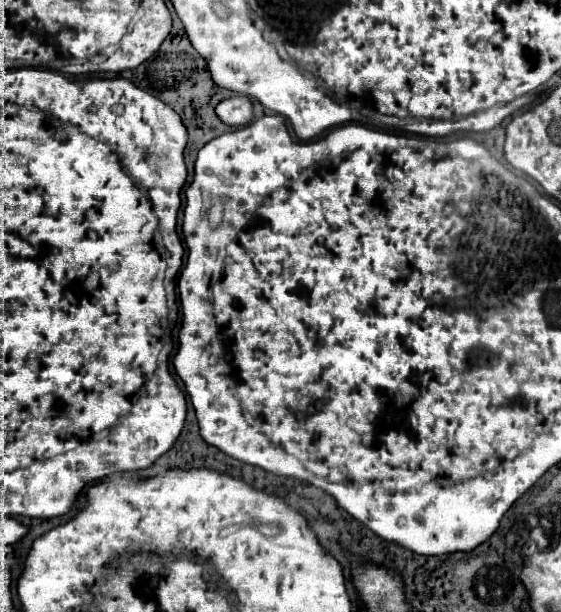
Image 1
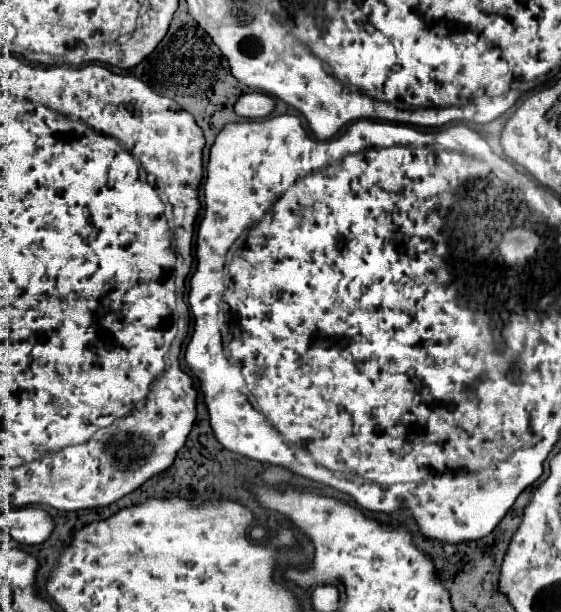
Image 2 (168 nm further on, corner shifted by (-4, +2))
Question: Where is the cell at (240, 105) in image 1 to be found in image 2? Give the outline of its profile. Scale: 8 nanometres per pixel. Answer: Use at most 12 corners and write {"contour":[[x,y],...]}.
{"contour":[[246,93],[236,101],[244,119],[262,119],[274,109],[264,93]]}

